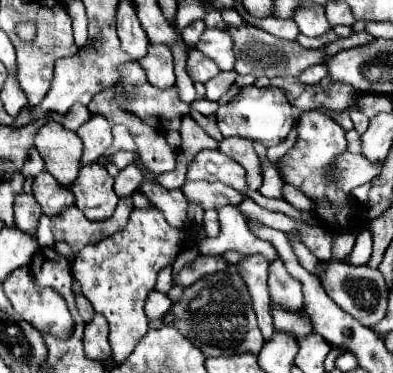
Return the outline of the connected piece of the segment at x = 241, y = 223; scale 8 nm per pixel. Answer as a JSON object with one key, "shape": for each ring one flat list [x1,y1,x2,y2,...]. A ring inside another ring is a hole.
{"shape":[[217,207,217,217,219,217,219,227,221,233,215,239,199,241,199,253,201,255,221,255,229,249,241,251,245,255,255,255,261,253,269,261,275,259,277,251,271,247,271,243,255,237,249,233,245,215,235,211,235,207]]}

